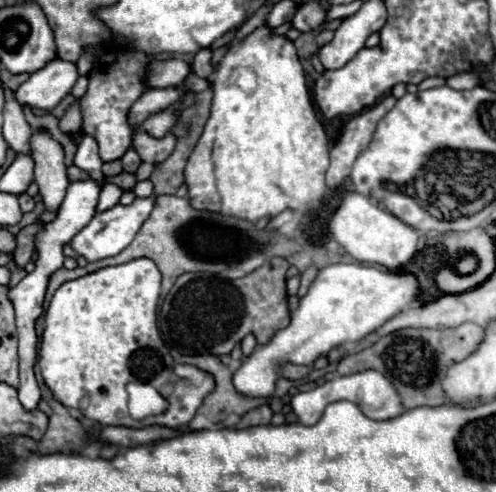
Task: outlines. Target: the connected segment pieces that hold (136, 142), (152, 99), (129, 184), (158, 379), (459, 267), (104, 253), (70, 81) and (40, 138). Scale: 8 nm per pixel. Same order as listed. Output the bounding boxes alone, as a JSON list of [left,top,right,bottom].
[[132,129,176,163],[128,83,188,129],[102,173,136,191],[38,259,214,429],[454,255,476,275],[68,197,154,261],[14,59,78,111],[32,133,68,213]]

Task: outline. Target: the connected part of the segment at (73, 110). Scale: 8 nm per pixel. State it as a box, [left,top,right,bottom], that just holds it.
[60,101,82,135]

